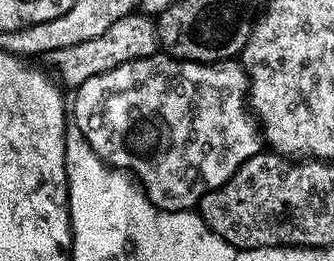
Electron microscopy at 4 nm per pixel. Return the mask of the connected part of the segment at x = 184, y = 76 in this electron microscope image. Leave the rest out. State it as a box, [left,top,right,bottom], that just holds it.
[70,52,262,210]

